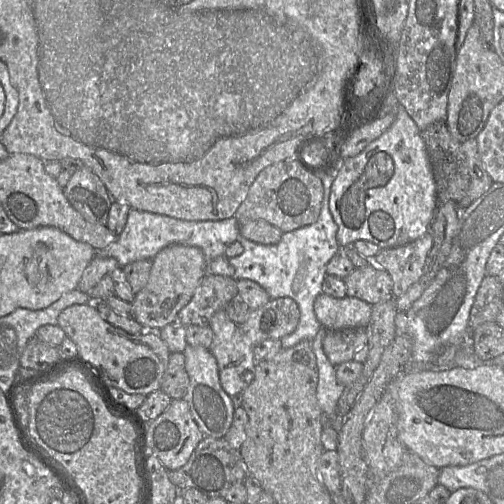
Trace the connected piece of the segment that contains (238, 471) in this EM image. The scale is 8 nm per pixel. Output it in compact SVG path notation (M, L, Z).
M206 436L199 442L185 465L169 471L169 479L179 491L194 488L208 498L224 498L227 491L234 484L244 482L247 475L240 450L234 449L224 438Z

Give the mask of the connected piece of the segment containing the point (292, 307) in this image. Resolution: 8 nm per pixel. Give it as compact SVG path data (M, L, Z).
M290 297L270 299L263 306L251 310L246 320L239 325L252 345L266 339L281 339L297 327L300 311Z

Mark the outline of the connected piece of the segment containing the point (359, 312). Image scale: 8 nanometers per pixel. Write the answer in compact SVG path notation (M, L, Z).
M321 293L314 301L314 313L326 330L365 328L372 314L372 306L355 297L334 298Z

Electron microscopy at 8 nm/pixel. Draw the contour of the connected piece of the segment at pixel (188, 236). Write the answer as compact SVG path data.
M130 208L125 227L116 241L96 251L95 256L112 257L117 260L119 267L124 267L137 260L152 260L163 248L181 244L201 249L208 265L217 257L224 256L227 246L239 239L239 224L235 217L217 221L190 221Z

